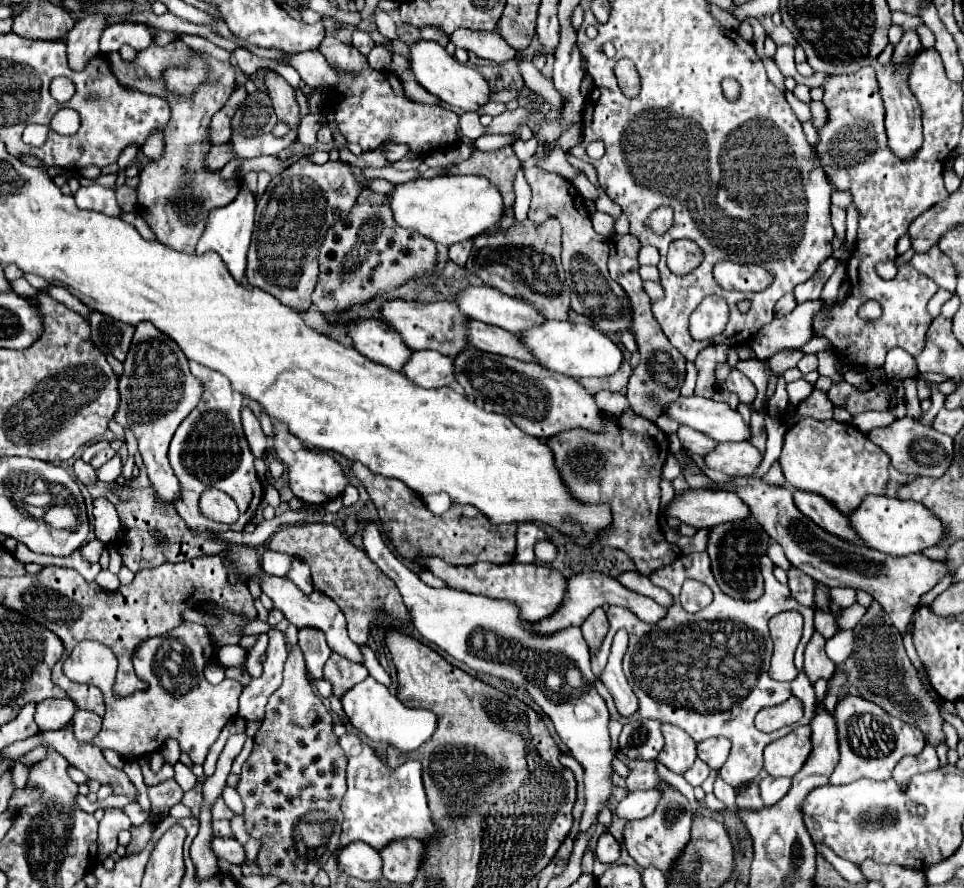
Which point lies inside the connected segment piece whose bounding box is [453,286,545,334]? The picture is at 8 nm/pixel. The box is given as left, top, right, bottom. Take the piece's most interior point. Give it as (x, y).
(489, 305)

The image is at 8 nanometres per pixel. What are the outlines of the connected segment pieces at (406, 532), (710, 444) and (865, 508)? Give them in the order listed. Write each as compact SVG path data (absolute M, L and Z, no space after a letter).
M357 462L351 466L351 472L369 492L369 498L377 506L383 530L401 556L415 560L415 556L431 554L443 558L453 566L475 564L481 560L493 564L507 564L513 560L515 534L519 526L517 522L493 524L475 506L459 506L459 504L453 504L445 514L435 516L431 510L427 510L421 496L415 494L415 490L409 490L409 486L405 486L403 482L395 478L385 478L381 474L373 474L363 464Z
M679 426L679 430L677 430L677 436L679 436L679 440L681 440L681 446L687 450L687 452L691 452L691 454L707 454L707 452L711 452L713 448L715 448L715 440L713 438L709 438L707 434L701 434L701 432L695 432L693 428L689 428L689 426Z
M869 494L867 498L863 498L863 502L851 514L847 514L847 518L849 518L849 524L853 526L855 534L869 548L875 548L875 550L881 550L887 554L895 554L895 556L921 552L927 546L939 544L943 538L943 526L939 522L939 518L933 516L919 502Z

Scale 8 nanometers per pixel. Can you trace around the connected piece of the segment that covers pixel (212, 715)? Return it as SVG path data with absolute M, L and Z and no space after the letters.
M183 622L183 626L177 626L169 634L143 642L133 656L133 666L137 678L147 682L147 690L135 690L129 696L105 696L107 714L93 744L133 760L157 752L163 740L177 740L181 752L189 754L195 764L203 764L223 726L237 714L237 698L243 688L231 678L225 678L217 686L205 680L203 668L213 650L207 628L193 622Z

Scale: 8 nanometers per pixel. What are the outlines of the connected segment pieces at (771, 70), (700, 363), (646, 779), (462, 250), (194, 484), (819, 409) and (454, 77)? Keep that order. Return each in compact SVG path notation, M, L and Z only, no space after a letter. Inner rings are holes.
M763 52L763 54L759 54L759 56L761 56L761 58L763 58L763 62L765 62L765 68L767 68L769 80L771 80L777 88L781 88L781 92L787 92L787 90L785 90L785 76L783 76L783 74L781 74L781 70L775 66L773 58L765 56L765 52Z
M713 344L703 348L695 360L697 366L697 386L695 394L711 398L717 384L715 384L715 364L726 362L729 346L726 344Z
M617 752L617 758L629 766L629 776L627 776L627 788L629 790L647 790L647 788L657 788L659 776L655 772L655 760L649 762L633 762L633 758L625 758L625 754Z
M467 240L467 242L459 242L459 244L449 246L449 258L451 258L455 264L465 266L467 256L469 256L469 252L471 252L471 244L473 244L473 242Z
M189 362L189 366L191 366L191 374L203 382L203 396L197 408L189 414L189 418L181 422L169 446L169 462L175 476L181 482L181 500L177 500L175 508L181 514L181 518L187 522L187 526L197 532L242 531L243 526L251 522L251 518L255 516L255 508L263 498L263 486L253 468L253 454L249 450L249 444L241 428L239 412L241 412L243 396L231 388L229 380L223 374L193 362ZM207 488L223 490L231 498L235 498L241 512L235 523L227 525L215 522L199 512L199 496Z
M813 390L807 400L803 400L797 408L797 416L789 422L789 426L797 424L801 418L817 418L817 420L829 420L833 418L833 404L827 398L827 392L823 390Z
M429 40L413 42L409 46L409 68L415 74L417 82L427 92L435 94L443 102L457 106L465 112L473 112L489 100L489 86L483 80L483 76L475 68L457 62L451 54L447 54L447 50L439 42L429 42Z

